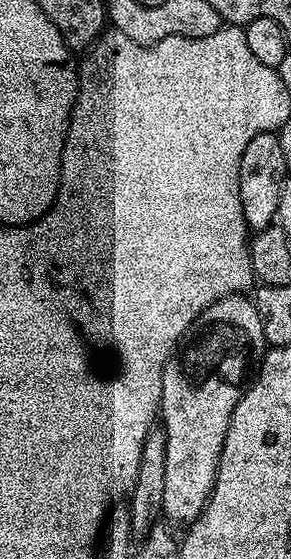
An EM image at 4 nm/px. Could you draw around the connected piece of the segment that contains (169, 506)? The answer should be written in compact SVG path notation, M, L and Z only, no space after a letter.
M244 293L232 294L211 304L191 324L180 346L177 347L161 374L160 421L167 436L167 460L163 475L162 515L173 522L194 522L203 512L211 492L215 488L215 476L219 472L219 456L223 452L223 440L227 440L229 418L235 412L246 385L245 373L249 361L260 363L267 353L263 332L263 320L257 311L256 301Z

